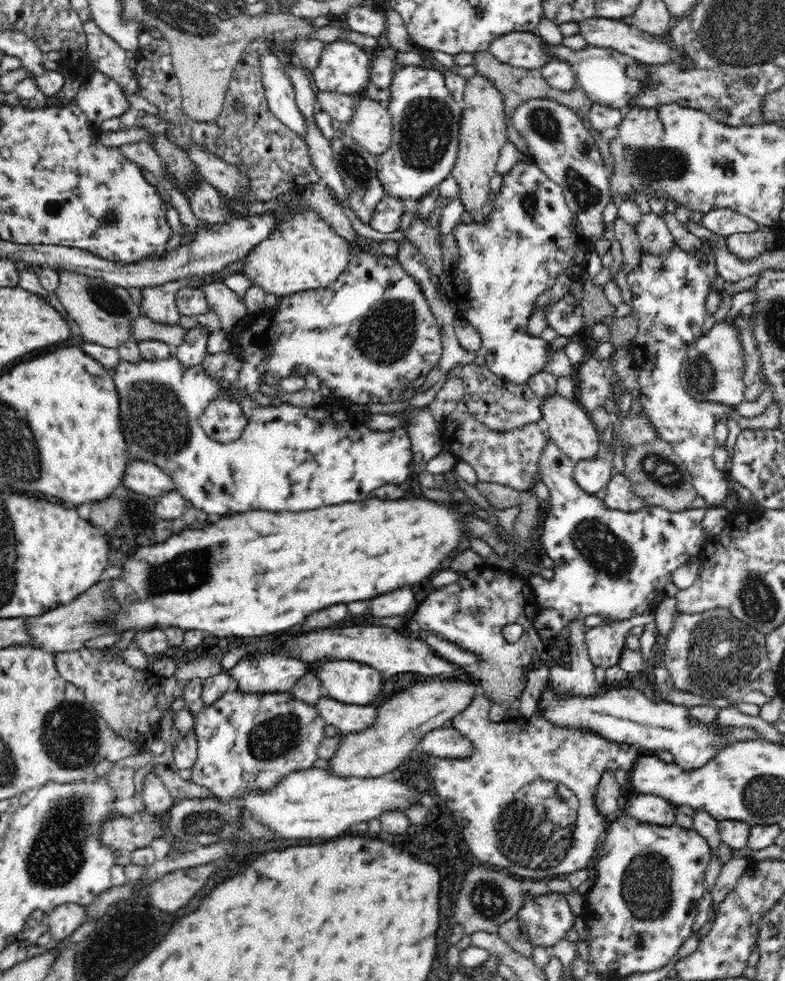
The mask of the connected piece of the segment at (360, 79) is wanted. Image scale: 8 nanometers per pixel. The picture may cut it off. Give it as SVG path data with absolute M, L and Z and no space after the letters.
M335 41L324 46L318 66L311 73L320 92L362 96L370 80L370 58L354 43Z

